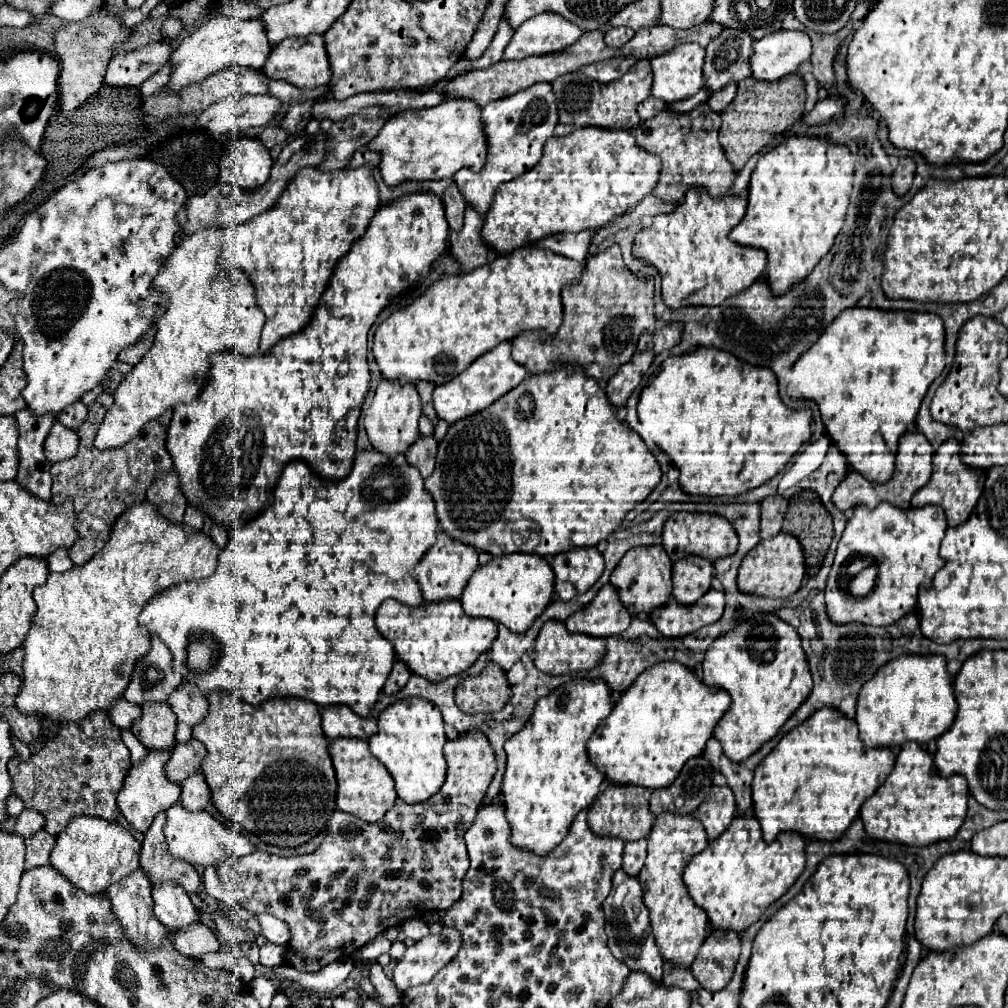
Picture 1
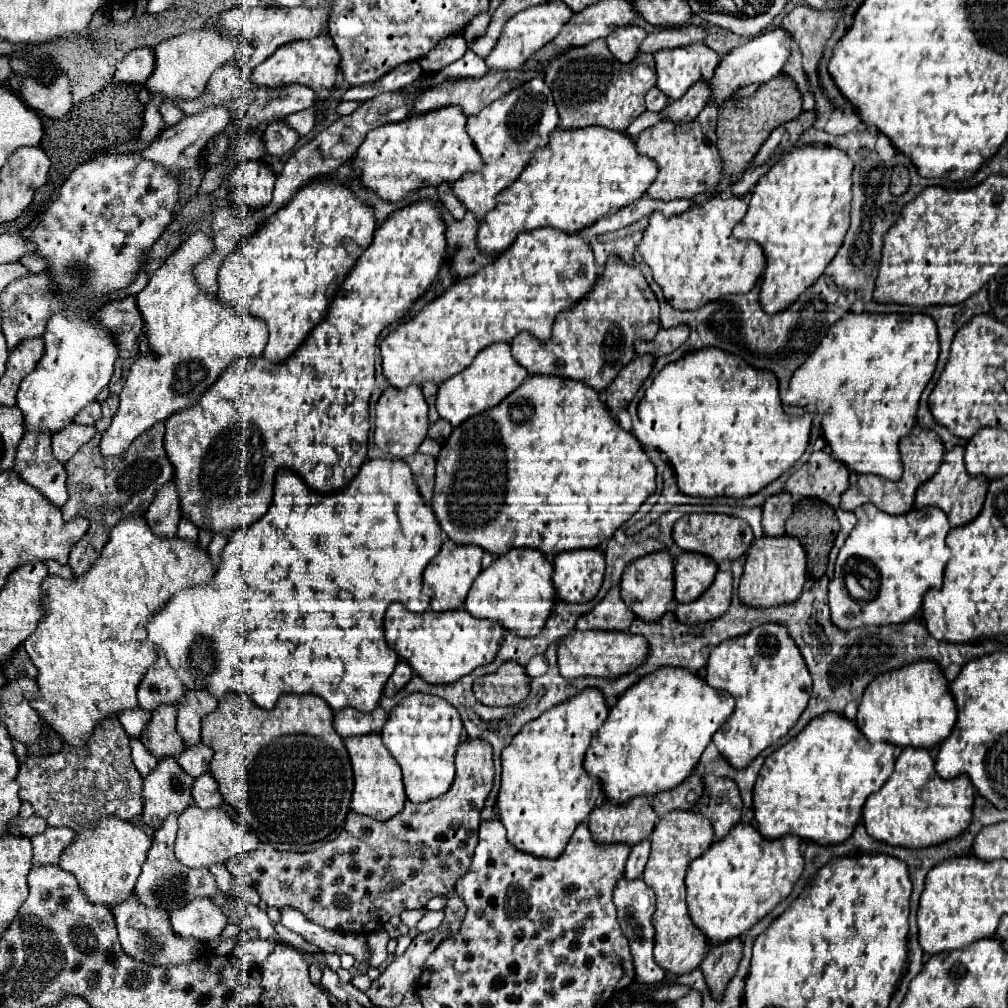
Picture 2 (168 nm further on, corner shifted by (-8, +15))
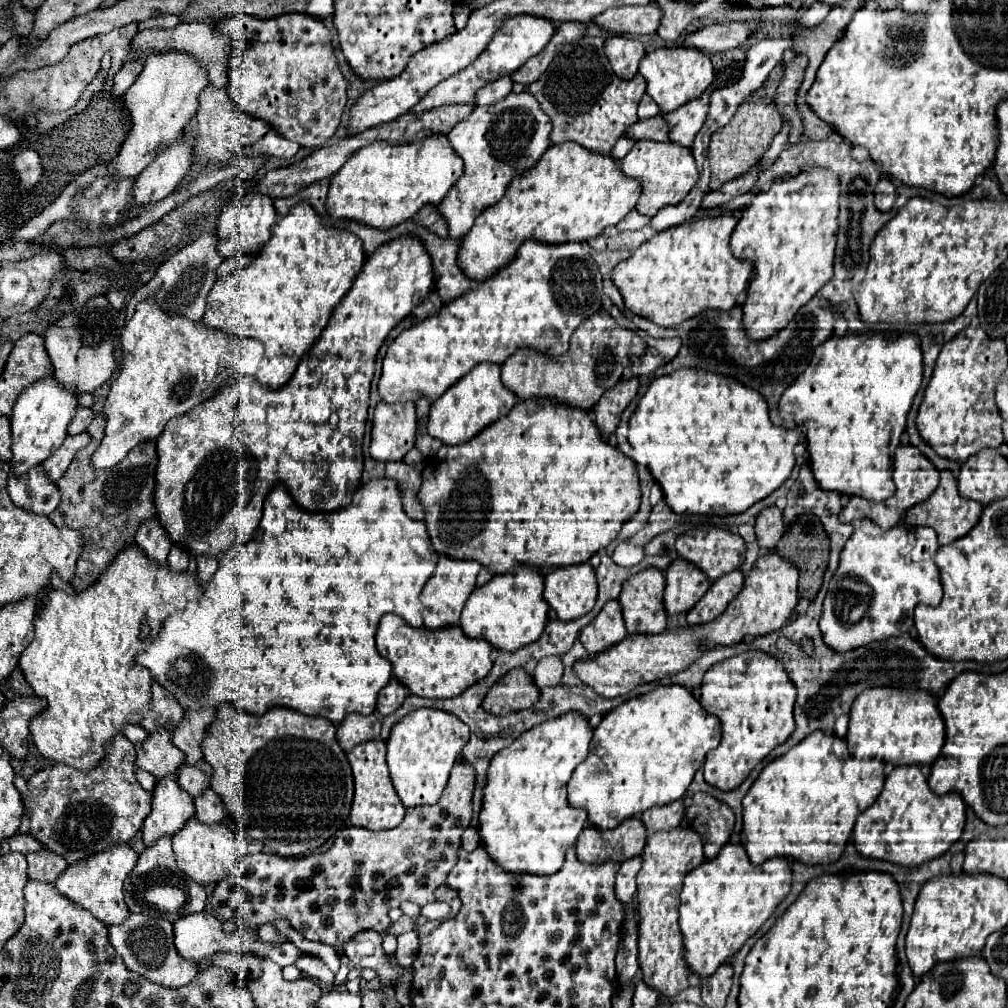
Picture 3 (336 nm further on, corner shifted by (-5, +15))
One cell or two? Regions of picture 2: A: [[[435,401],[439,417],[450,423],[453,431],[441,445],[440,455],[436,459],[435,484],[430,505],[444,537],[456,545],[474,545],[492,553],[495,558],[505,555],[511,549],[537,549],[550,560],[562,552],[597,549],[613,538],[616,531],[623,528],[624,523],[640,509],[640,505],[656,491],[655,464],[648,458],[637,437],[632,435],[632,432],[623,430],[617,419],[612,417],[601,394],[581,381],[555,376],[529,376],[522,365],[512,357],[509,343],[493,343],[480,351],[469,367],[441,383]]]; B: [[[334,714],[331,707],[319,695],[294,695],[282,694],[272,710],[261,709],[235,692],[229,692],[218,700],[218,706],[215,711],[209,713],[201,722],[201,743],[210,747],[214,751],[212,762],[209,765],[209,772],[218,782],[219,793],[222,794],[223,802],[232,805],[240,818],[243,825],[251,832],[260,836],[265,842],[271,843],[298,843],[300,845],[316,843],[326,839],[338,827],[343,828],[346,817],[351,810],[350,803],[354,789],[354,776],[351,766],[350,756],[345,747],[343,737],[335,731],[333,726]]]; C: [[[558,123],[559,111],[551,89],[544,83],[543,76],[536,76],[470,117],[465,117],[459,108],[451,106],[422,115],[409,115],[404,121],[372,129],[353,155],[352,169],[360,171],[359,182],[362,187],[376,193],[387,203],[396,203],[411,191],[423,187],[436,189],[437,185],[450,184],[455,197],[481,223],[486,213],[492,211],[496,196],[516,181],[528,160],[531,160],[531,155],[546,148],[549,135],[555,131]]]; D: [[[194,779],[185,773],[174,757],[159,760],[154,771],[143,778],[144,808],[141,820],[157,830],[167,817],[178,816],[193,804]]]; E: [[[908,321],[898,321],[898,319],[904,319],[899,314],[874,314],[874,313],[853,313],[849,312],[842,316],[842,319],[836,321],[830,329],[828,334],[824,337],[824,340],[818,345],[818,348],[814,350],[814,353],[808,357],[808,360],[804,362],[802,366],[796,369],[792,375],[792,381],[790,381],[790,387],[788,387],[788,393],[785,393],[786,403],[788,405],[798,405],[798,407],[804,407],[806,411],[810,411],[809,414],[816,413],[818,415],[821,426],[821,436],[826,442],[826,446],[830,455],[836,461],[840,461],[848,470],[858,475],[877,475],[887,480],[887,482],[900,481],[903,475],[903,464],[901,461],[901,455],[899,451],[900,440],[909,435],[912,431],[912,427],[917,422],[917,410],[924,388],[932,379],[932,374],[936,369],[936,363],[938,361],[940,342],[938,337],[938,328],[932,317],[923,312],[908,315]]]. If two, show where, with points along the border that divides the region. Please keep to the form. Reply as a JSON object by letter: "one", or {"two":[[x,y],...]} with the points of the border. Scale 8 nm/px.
{"A":{"two":[[529,376],[492,408],[469,416],[453,428]]},"B":"one","C":{"two":[[467,117],[465,128],[482,164],[477,172],[466,174],[450,185]]},"D":"one","E":"one"}

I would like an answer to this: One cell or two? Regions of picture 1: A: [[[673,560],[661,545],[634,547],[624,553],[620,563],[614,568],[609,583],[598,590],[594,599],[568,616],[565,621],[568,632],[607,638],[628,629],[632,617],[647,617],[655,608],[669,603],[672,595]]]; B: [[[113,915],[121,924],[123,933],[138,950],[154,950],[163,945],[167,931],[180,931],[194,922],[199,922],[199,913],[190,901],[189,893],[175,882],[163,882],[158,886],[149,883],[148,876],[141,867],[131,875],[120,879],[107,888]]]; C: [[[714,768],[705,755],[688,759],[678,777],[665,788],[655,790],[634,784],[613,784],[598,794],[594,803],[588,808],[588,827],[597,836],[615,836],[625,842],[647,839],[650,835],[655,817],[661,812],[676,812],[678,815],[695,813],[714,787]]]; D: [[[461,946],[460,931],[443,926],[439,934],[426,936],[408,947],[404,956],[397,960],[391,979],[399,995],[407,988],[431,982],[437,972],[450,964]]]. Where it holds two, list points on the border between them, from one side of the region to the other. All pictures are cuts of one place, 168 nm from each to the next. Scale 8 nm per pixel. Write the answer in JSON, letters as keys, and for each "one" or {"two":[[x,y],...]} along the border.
{"A":{"two":[[609,583],[618,592],[619,599],[631,617]]},"B":{"two":[[153,886],[150,893],[153,914],[168,929]]},"C":{"two":[[650,790],[648,793],[649,809],[655,816]]},"D":"one"}

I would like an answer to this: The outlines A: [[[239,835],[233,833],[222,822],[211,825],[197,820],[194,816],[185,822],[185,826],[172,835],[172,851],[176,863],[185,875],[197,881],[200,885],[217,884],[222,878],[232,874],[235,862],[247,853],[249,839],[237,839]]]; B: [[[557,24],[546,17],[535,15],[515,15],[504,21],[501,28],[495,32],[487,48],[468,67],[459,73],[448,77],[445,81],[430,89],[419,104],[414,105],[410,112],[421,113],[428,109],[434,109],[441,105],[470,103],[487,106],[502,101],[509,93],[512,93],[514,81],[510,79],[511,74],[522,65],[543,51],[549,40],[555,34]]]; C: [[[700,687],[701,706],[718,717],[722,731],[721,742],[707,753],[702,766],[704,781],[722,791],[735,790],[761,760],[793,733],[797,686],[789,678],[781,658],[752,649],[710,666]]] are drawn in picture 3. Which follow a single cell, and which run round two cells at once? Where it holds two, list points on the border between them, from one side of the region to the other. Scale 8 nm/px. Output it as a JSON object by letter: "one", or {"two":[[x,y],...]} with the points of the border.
{"A":"one","B":{"two":[[509,76],[502,75],[492,81],[485,82],[475,92],[474,100],[476,103]]},"C":"one"}

